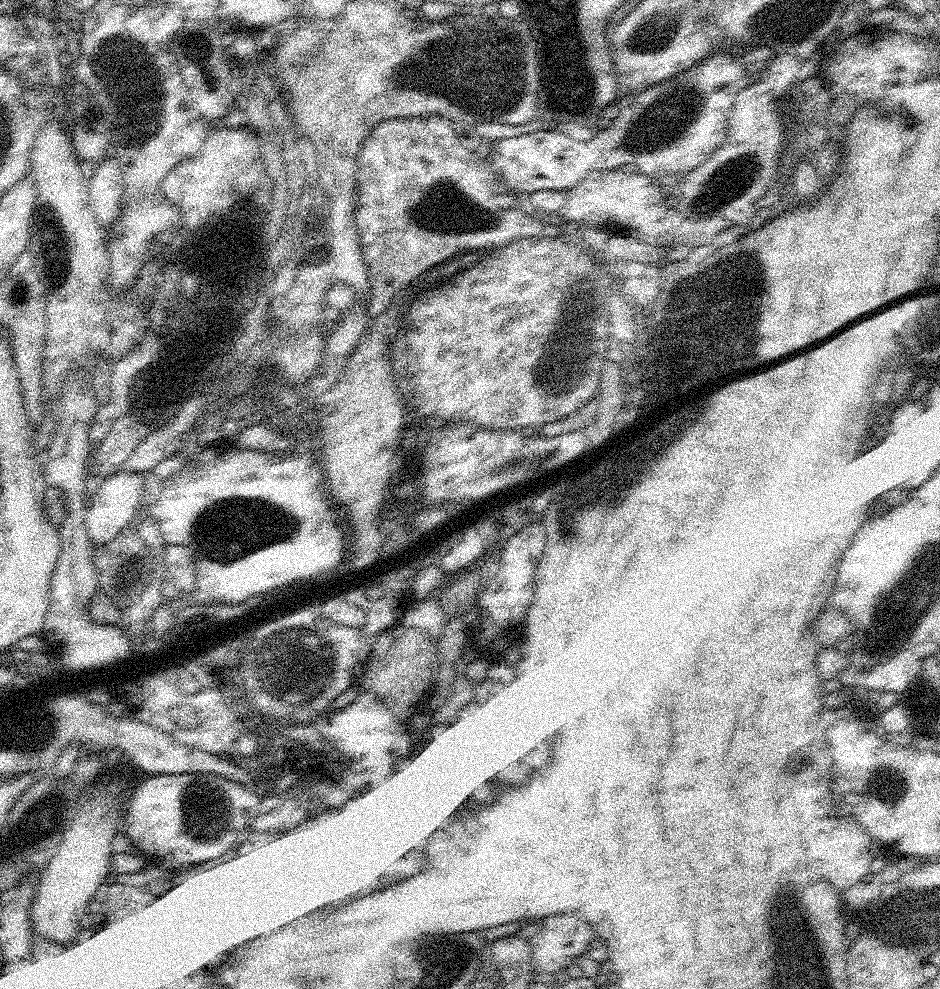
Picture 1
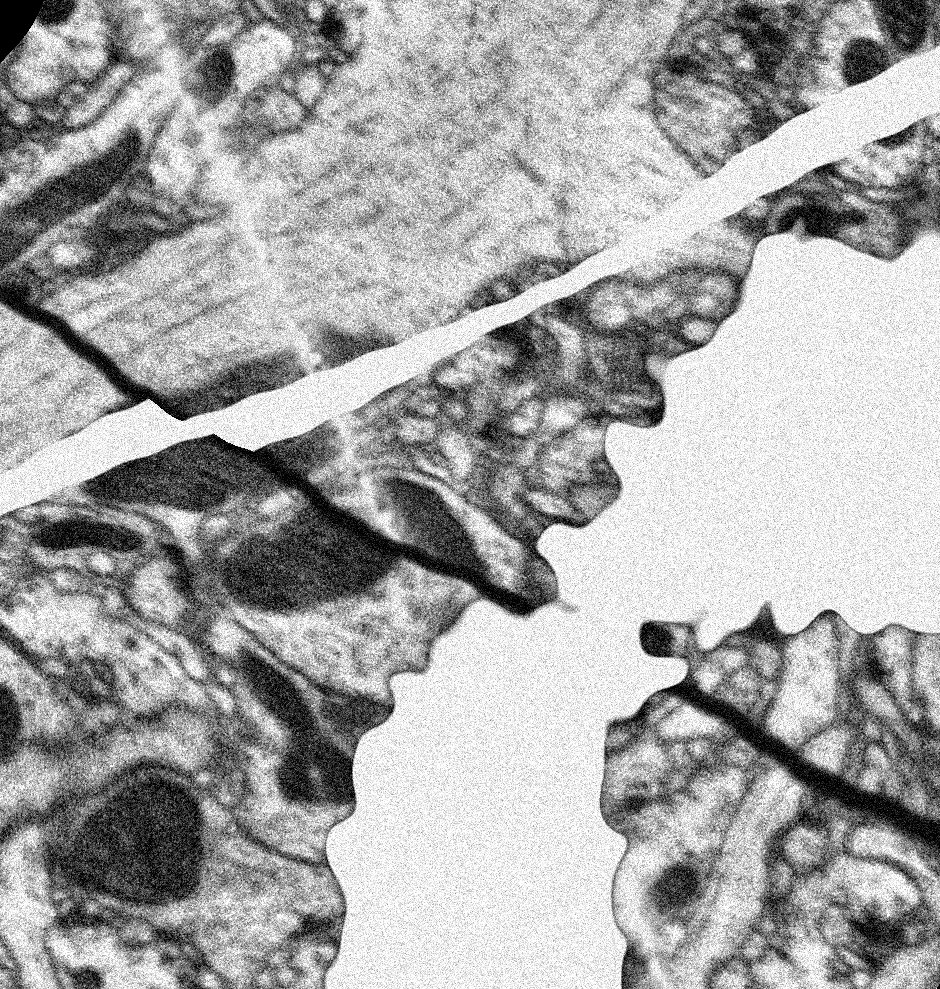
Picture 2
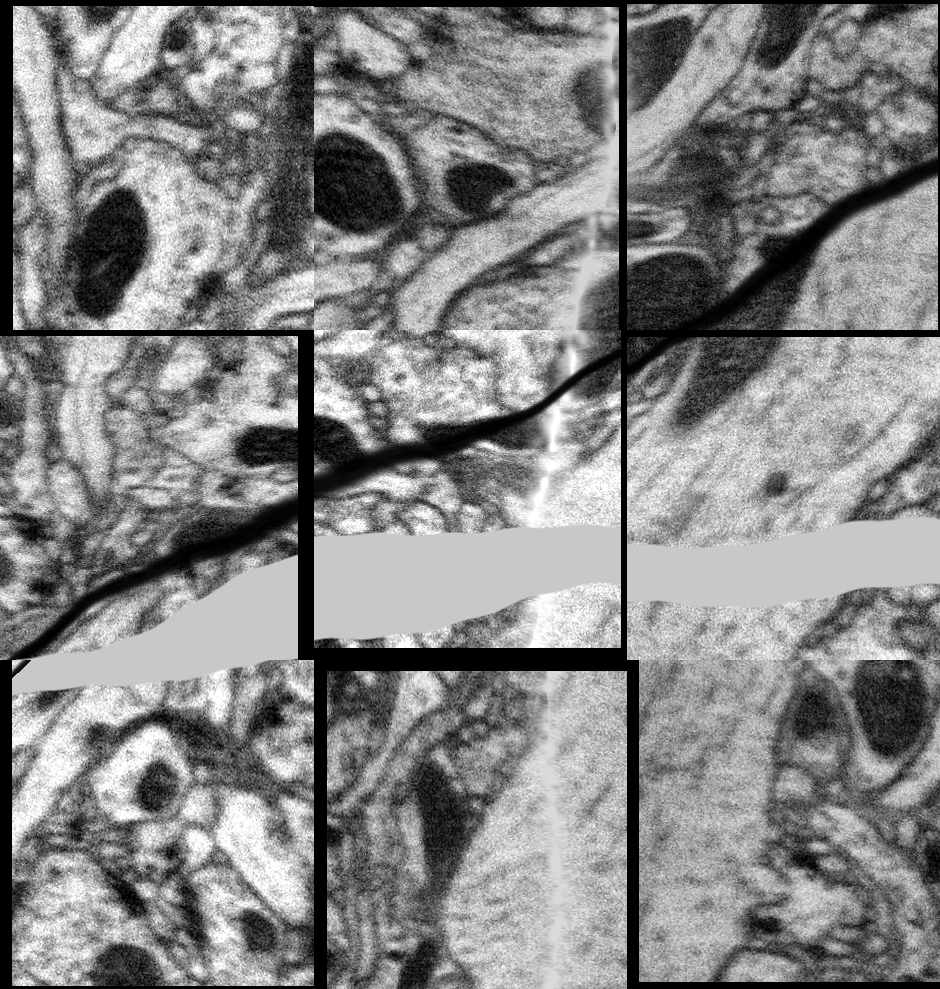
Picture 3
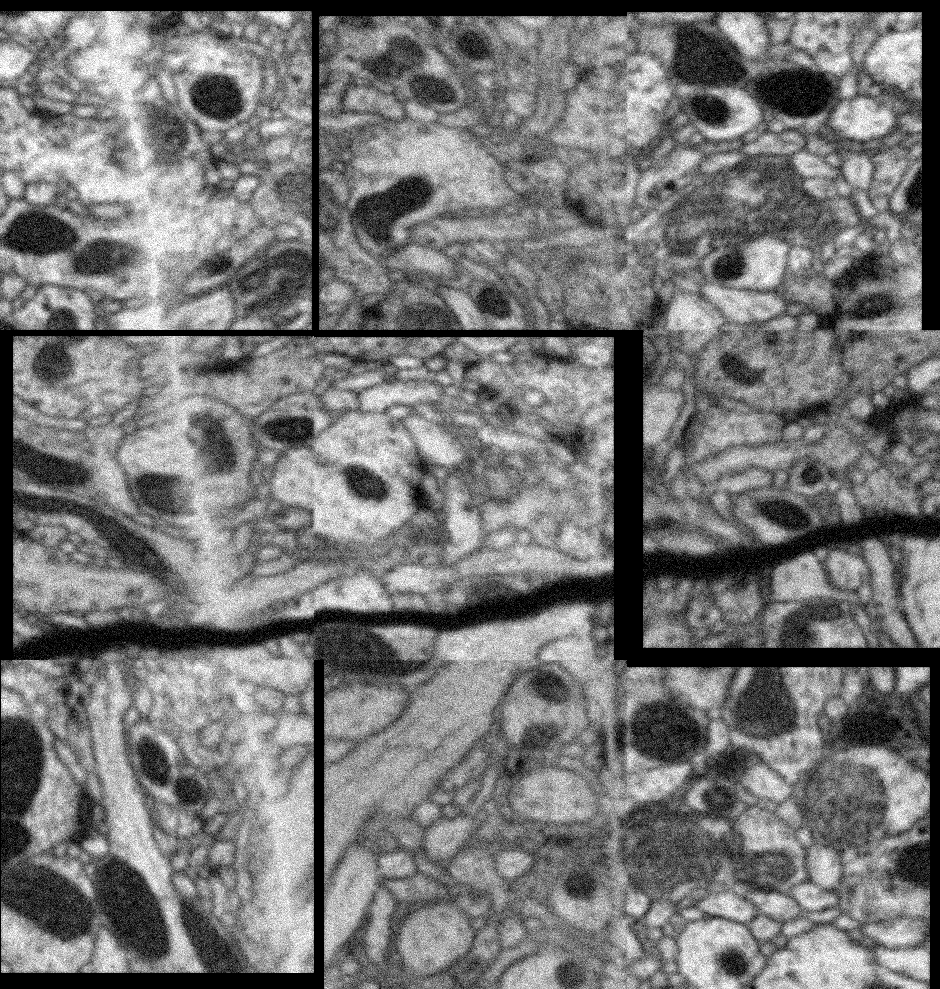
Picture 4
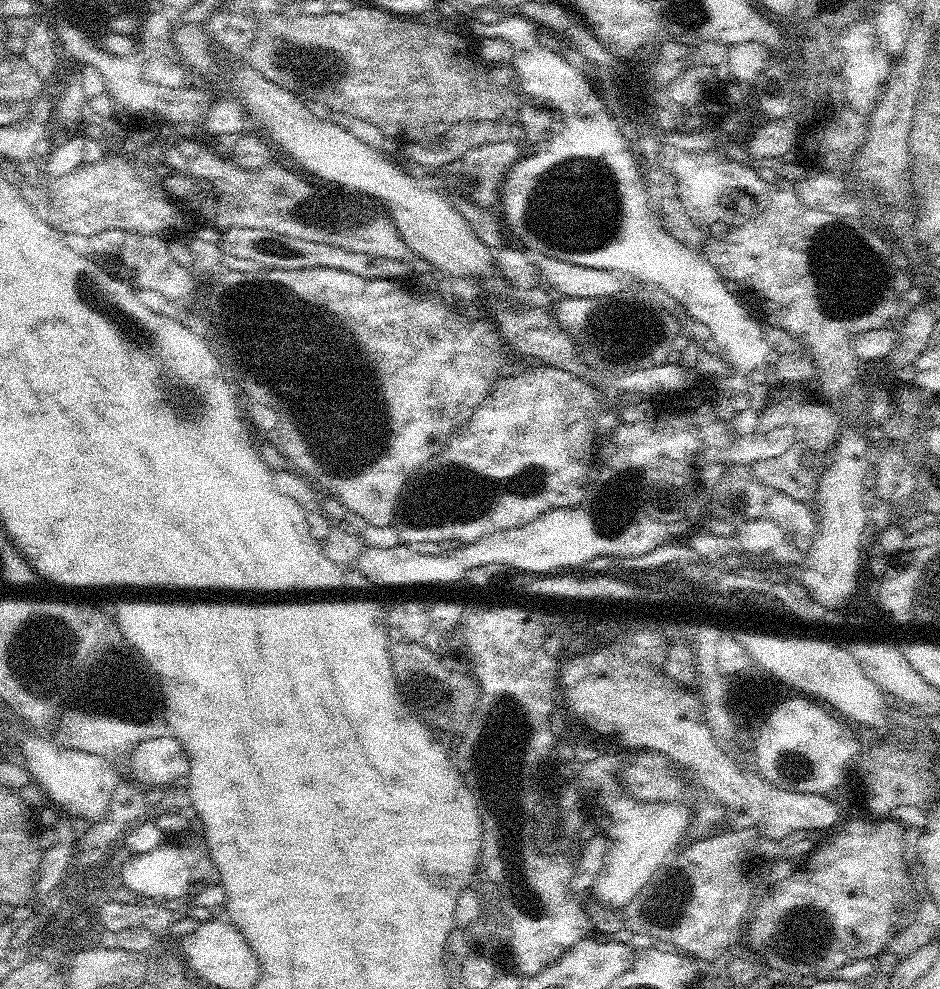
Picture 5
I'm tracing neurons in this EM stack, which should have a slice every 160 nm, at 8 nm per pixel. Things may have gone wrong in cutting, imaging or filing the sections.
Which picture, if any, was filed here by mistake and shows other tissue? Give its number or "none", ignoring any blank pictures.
4

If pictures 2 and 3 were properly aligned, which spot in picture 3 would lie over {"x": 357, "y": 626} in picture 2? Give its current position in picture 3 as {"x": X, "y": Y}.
{"x": 547, "y": 328}

